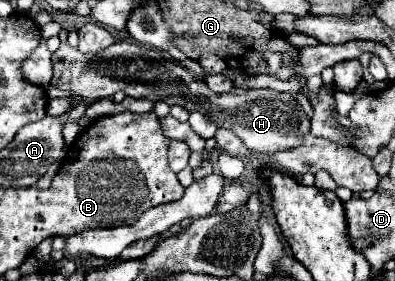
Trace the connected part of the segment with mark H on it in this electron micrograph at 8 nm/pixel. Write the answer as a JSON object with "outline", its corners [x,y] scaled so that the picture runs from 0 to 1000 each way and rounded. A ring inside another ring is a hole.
{"outline":[[[159,149],[134,214],[134,278],[129,306],[149,320],[185,327],[220,363],[251,349],[281,349],[291,327],[316,327],[332,349],[413,356],[428,377],[453,370],[473,391],[504,391],[529,406],[549,448],[585,448],[595,477],[615,498],[625,527],[661,541],[696,541],[711,527],[742,527],[757,512],[757,484],[782,463],[782,427],[757,377],[757,363],[732,327],[701,320],[585,320],[575,335],[544,335],[524,299],[478,256],[473,242],[438,228],[438,206],[423,185],[377,171],[362,157],[296,149],[251,192],[210,192],[195,171]]]}

